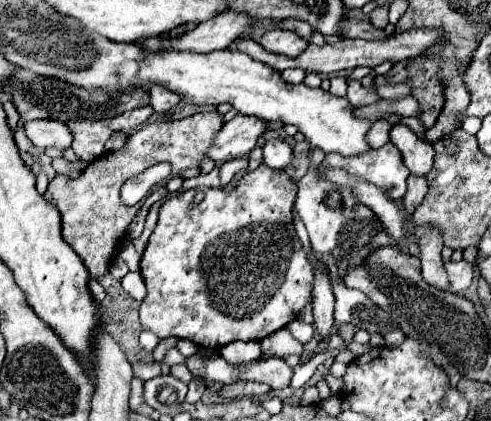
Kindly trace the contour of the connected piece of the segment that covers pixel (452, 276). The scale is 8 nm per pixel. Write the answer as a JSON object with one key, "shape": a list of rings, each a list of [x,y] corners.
{"shape":[[[460,260],[460,262],[444,262],[444,268],[448,272],[448,280],[450,280],[450,292],[464,292],[470,284],[472,284],[472,276],[474,276],[474,270],[472,270],[472,264]]]}

